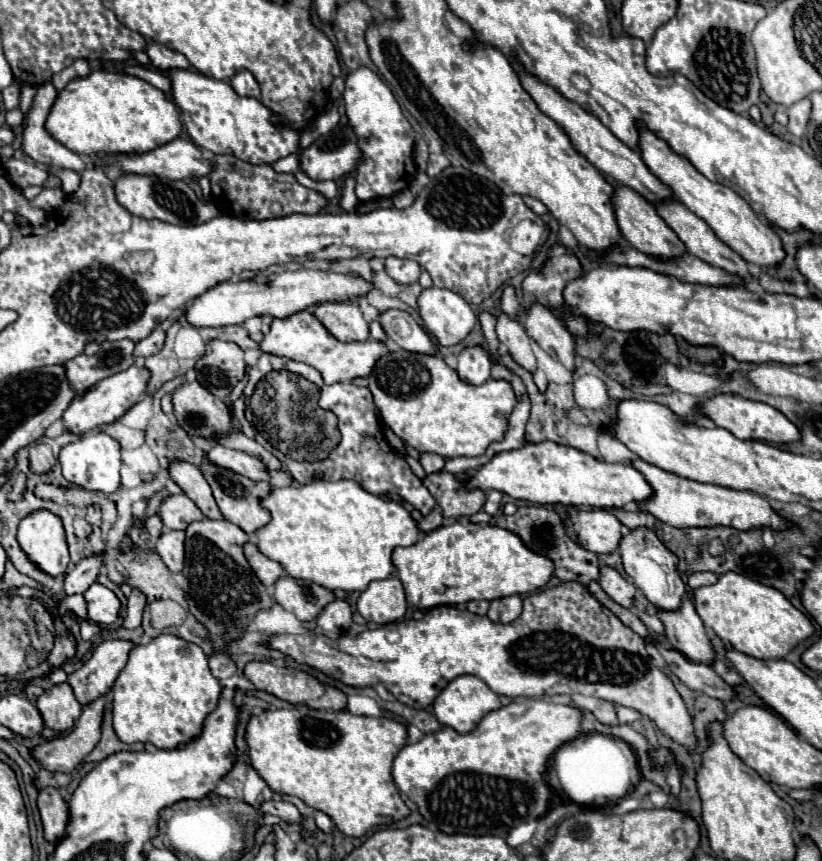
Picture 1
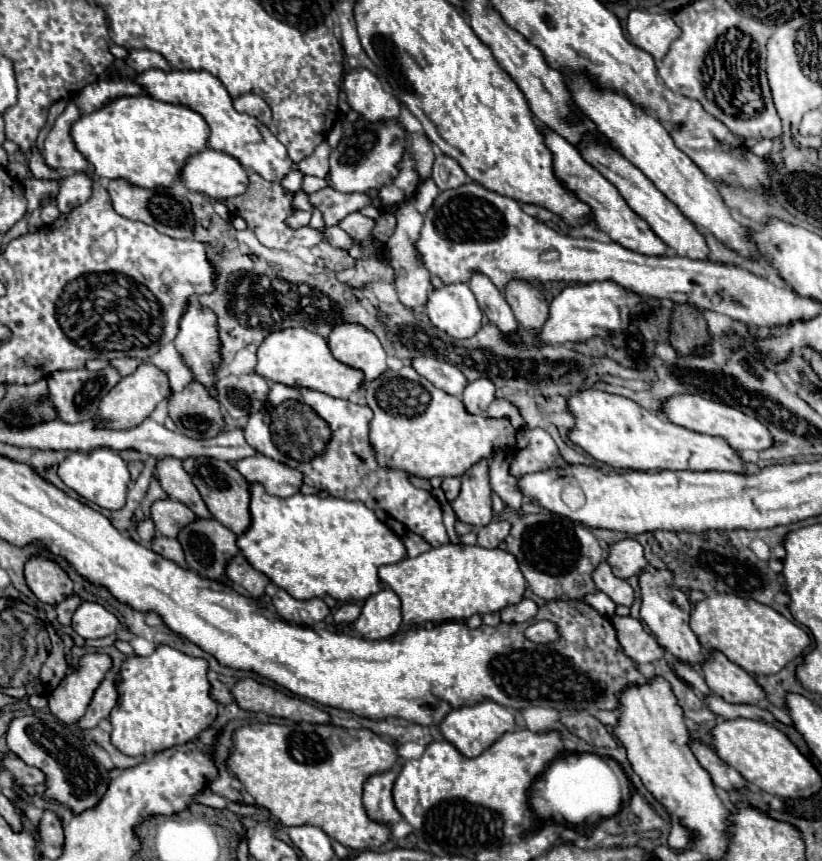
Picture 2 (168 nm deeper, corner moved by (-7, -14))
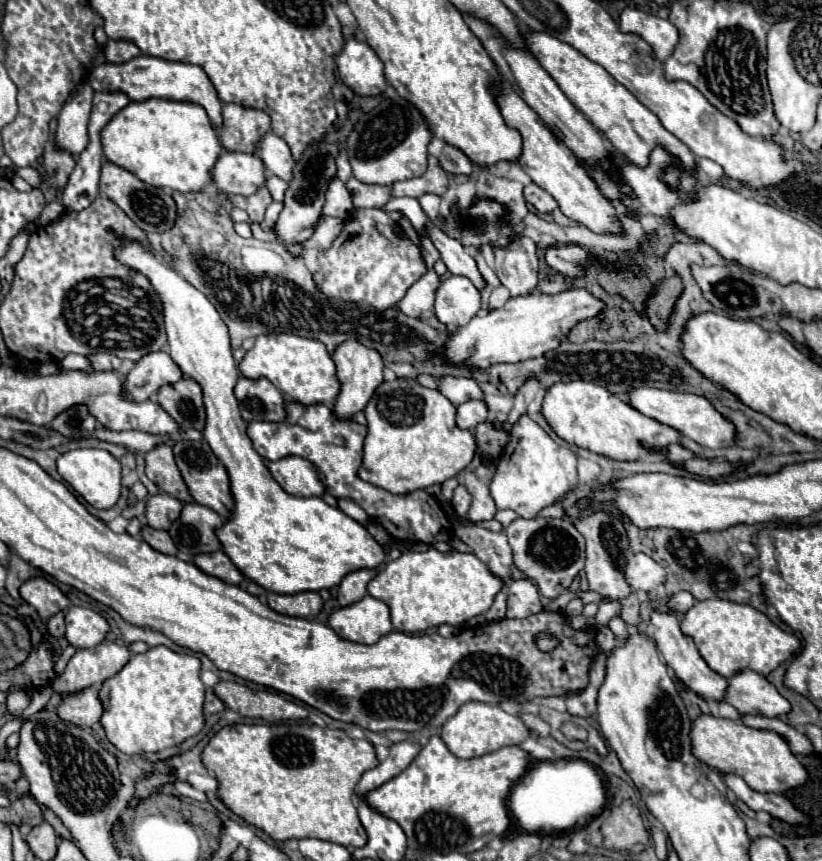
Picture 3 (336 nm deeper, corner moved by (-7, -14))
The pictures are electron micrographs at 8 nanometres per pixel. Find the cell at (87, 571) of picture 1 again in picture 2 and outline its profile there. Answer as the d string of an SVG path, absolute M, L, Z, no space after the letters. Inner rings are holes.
M76 594L68 596L66 600L62 600L62 602L58 604L58 608L56 608L56 612L58 612L58 622L64 624L64 626L70 626L72 616L74 616L74 612L76 612L76 608L78 608L80 604L82 604L82 598L76 596Z

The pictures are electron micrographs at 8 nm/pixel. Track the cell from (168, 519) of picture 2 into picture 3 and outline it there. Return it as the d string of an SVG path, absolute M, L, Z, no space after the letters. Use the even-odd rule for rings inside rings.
M160 492L156 496L150 496L146 504L148 526L158 528L158 530L168 530L172 522L178 518L180 510L182 510L182 502L172 498L170 494Z

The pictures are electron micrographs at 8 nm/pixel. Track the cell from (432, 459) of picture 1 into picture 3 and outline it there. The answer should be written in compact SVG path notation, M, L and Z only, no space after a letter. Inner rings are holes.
M460 484L460 486L454 490L454 498L452 498L452 506L454 506L456 514L466 516L468 508L470 508L470 502L472 502L472 496L470 496L470 494L468 494L468 490Z

